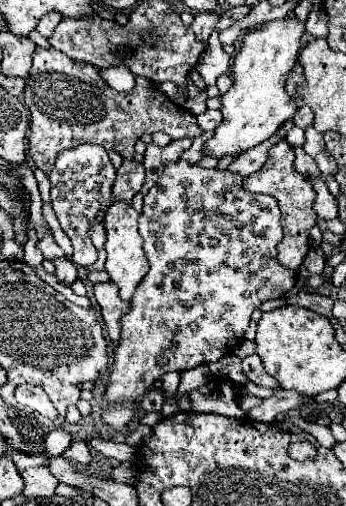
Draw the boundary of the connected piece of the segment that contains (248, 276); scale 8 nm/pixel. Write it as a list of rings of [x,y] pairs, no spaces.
[[[179,160],[179,162],[173,162],[173,164],[169,164],[165,168],[165,172],[161,174],[159,182],[145,196],[143,212],[139,216],[139,234],[145,240],[143,250],[145,250],[145,256],[147,256],[151,268],[149,268],[147,276],[141,280],[141,284],[137,286],[137,292],[135,292],[135,296],[131,300],[129,312],[123,316],[121,340],[119,340],[119,344],[115,348],[115,354],[113,354],[113,366],[111,366],[111,372],[109,372],[109,384],[105,388],[105,398],[103,398],[103,404],[101,404],[101,420],[103,420],[103,424],[111,426],[115,432],[125,432],[129,428],[129,424],[133,422],[133,418],[139,412],[139,400],[143,398],[147,388],[153,386],[155,380],[159,380],[167,372],[183,372],[183,370],[191,370],[191,368],[207,364],[207,362],[221,360],[225,354],[229,354],[233,348],[237,348],[239,342],[243,340],[243,334],[249,328],[253,310],[257,310],[265,300],[281,298],[283,294],[287,294],[295,286],[295,272],[287,270],[277,260],[277,244],[283,238],[277,200],[271,198],[271,196],[263,196],[263,194],[251,194],[251,192],[243,190],[241,182],[243,180],[239,180],[239,174],[231,174],[229,170],[205,170],[205,168],[199,168],[197,164],[187,164],[187,162]]]

